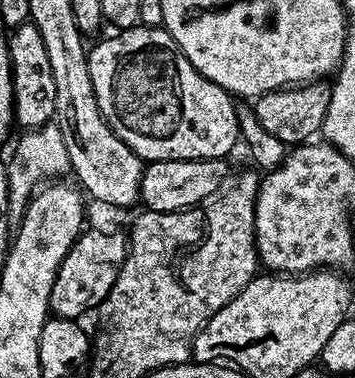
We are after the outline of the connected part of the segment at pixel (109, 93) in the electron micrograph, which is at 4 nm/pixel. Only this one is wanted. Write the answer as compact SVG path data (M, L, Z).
M137 24L113 35L113 38L104 38L96 47L93 45L89 49L90 80L94 80L94 96L109 128L139 158L143 158L145 163L184 158L220 160L223 154L235 148L236 142L238 146L240 125L236 119L238 106L233 95L206 80L206 76L202 76L198 68L186 60L182 48L168 30L163 26Z

